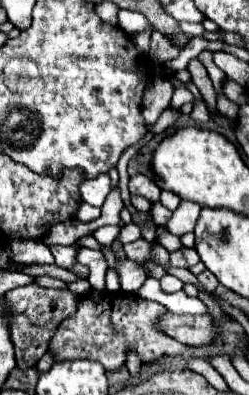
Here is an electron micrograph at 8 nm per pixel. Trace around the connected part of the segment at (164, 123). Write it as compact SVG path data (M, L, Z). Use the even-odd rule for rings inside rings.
M167 106L167 108L163 110L163 114L159 116L159 120L155 122L155 126L151 126L151 130L153 130L155 134L161 134L161 132L165 132L169 126L173 126L173 124L179 120L179 116L181 116L181 112L177 112L177 110L173 110L171 106Z

